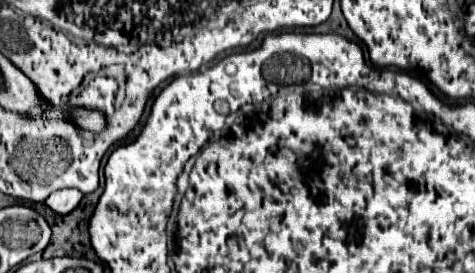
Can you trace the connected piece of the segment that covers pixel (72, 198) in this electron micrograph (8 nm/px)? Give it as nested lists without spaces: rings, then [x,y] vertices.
[[[61,189],[57,193],[51,193],[47,197],[45,205],[49,205],[59,215],[67,215],[73,209],[77,209],[77,205],[81,203],[81,199],[83,199],[81,191],[77,191],[77,189]]]

